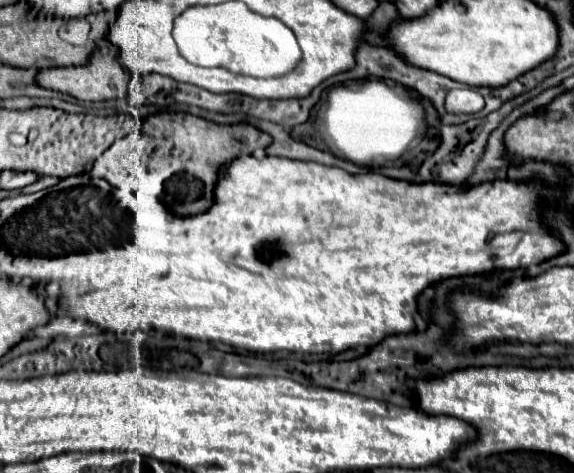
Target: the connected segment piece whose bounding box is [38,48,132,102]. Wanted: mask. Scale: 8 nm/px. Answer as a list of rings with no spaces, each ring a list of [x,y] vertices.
[[[102,48],[96,50],[96,54],[92,54],[90,62],[84,66],[58,66],[58,68],[48,68],[42,70],[40,78],[38,78],[40,86],[44,88],[52,88],[52,90],[60,90],[66,94],[72,94],[78,100],[112,100],[112,98],[124,98],[124,92],[130,90],[132,84],[132,74],[122,66],[118,54],[112,52],[104,52]]]

